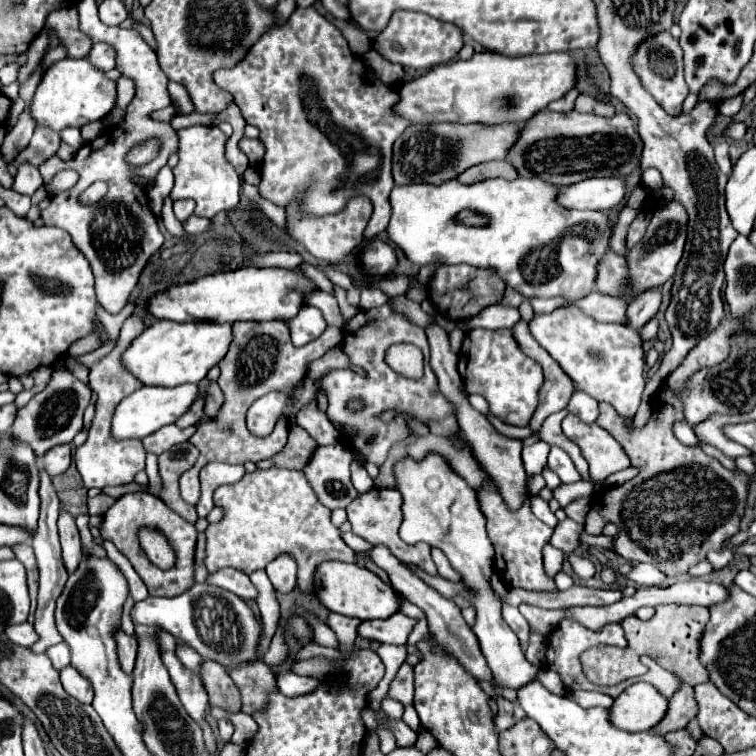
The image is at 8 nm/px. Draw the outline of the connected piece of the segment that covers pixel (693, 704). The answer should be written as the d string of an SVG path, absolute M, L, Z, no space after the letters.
M681 681L679 689L673 693L669 703L671 707L667 715L663 717L663 723L655 725L655 731L663 731L663 733L677 731L677 729L683 729L691 719L697 717L699 709L697 709L697 701L695 701L695 693L691 685Z

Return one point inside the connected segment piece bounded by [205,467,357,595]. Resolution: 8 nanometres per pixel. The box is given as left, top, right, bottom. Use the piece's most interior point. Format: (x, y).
(275, 512)

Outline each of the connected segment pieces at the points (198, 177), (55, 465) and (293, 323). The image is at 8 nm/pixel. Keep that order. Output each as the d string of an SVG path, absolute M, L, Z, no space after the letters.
M187 127L179 135L179 163L173 167L175 187L171 199L193 199L197 203L195 215L211 219L219 211L229 211L239 203L241 179L233 165L225 159L227 137L219 127Z
M63 443L63 445L55 445L47 451L47 455L43 457L43 467L45 471L55 477L55 475L61 475L67 471L71 463L71 445L69 443Z
M311 305L301 307L299 315L295 319L289 319L287 325L291 327L291 341L297 347L309 343L311 339L317 339L327 329L327 321L323 319L321 311Z

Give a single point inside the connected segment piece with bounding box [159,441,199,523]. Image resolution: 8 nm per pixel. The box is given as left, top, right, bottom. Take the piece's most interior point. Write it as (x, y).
(172, 463)

